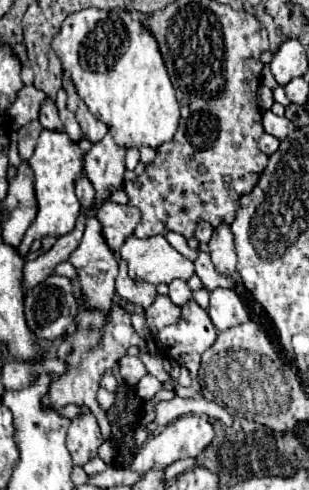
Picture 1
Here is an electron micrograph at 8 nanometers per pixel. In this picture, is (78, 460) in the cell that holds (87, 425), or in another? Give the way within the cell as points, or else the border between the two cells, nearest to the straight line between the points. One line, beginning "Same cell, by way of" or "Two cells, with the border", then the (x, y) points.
Same cell, by way of (89, 437)

